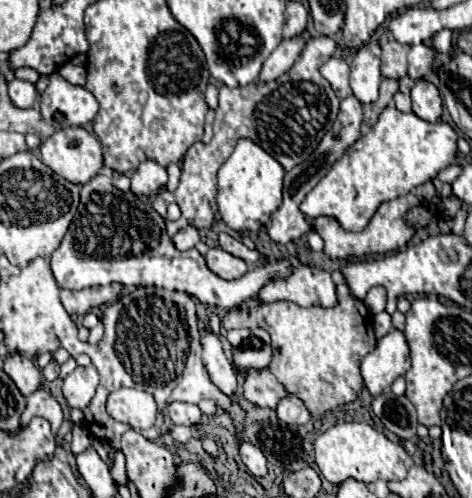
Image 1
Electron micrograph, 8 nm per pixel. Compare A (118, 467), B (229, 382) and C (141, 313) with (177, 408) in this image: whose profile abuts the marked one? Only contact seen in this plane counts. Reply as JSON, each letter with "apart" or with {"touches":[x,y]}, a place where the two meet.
{"A":"apart","B":"apart","C":{"touches":[174,401]}}

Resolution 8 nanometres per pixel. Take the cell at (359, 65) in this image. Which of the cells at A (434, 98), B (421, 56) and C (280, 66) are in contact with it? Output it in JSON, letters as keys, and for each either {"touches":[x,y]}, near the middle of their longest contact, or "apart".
{"A":"apart","B":"apart","C":"apart"}

